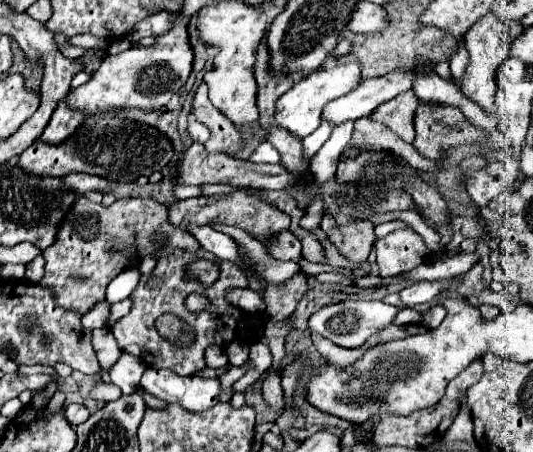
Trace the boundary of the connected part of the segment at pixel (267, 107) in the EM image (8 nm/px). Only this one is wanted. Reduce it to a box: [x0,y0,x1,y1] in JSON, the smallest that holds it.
[255,37,293,123]

